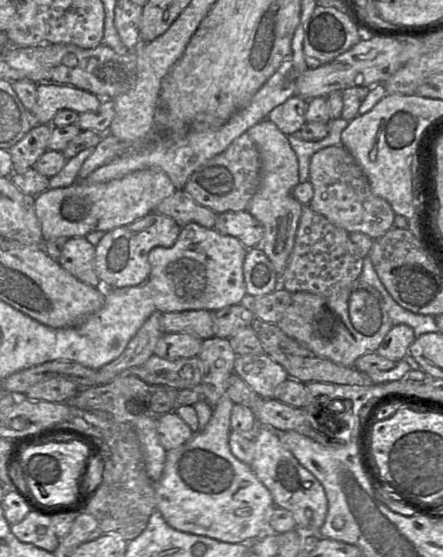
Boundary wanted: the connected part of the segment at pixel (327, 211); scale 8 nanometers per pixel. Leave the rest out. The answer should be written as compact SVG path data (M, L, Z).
M341 144L321 149L312 156L309 182L314 189L310 208L348 233L360 232L378 239L394 227L395 213L391 205L373 193L364 171Z

